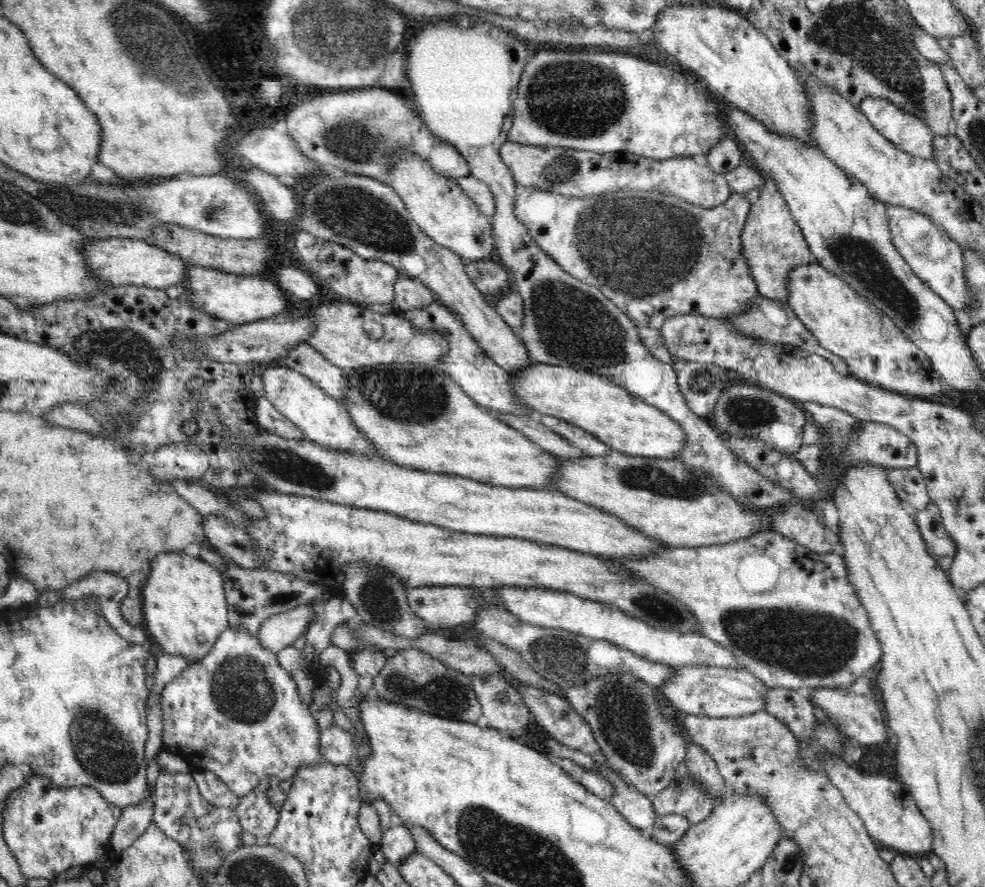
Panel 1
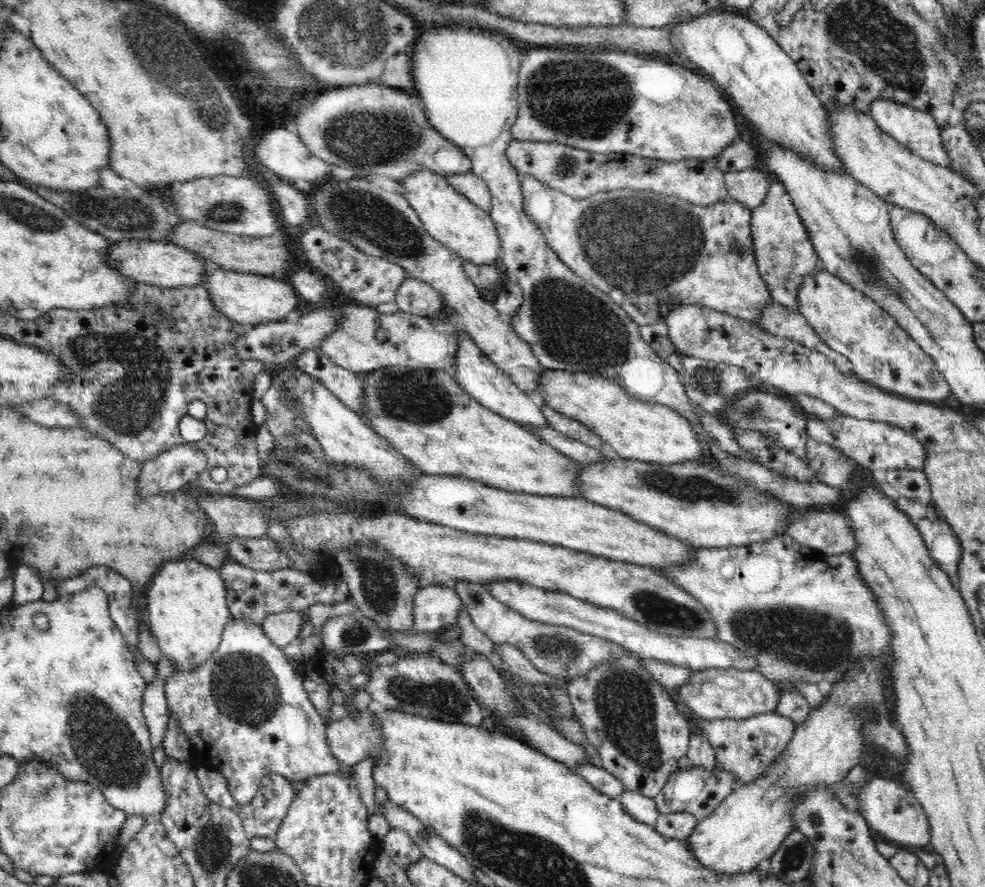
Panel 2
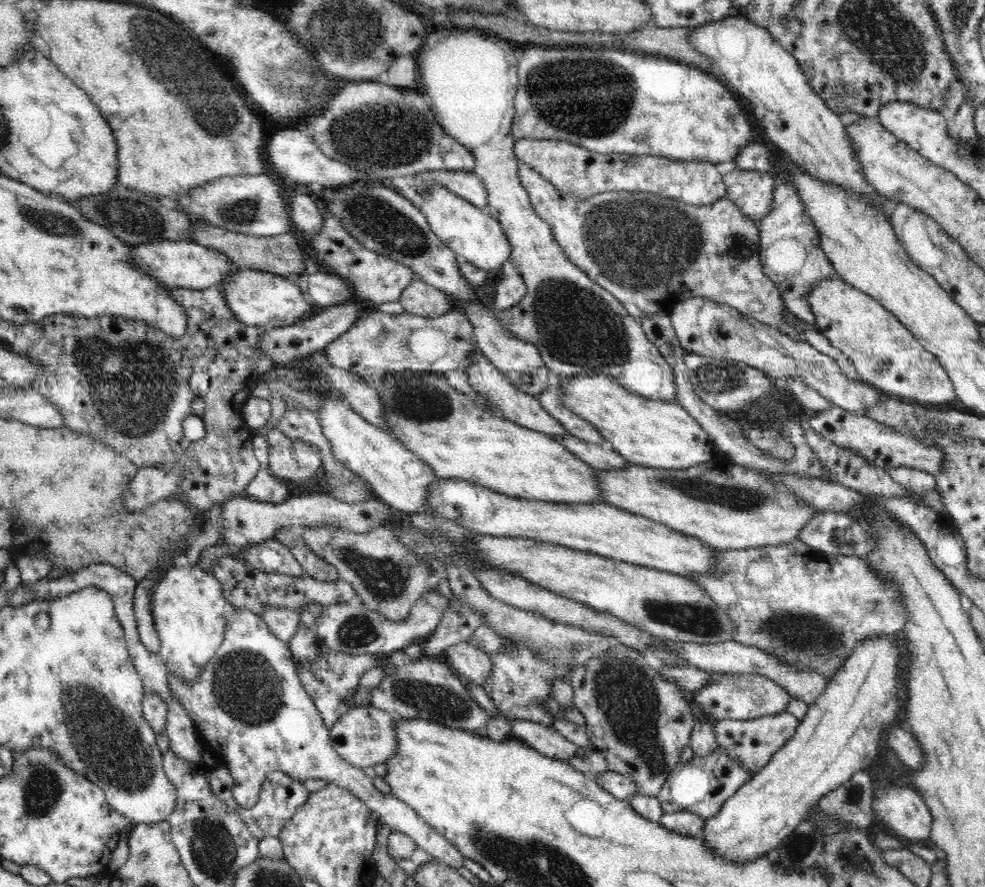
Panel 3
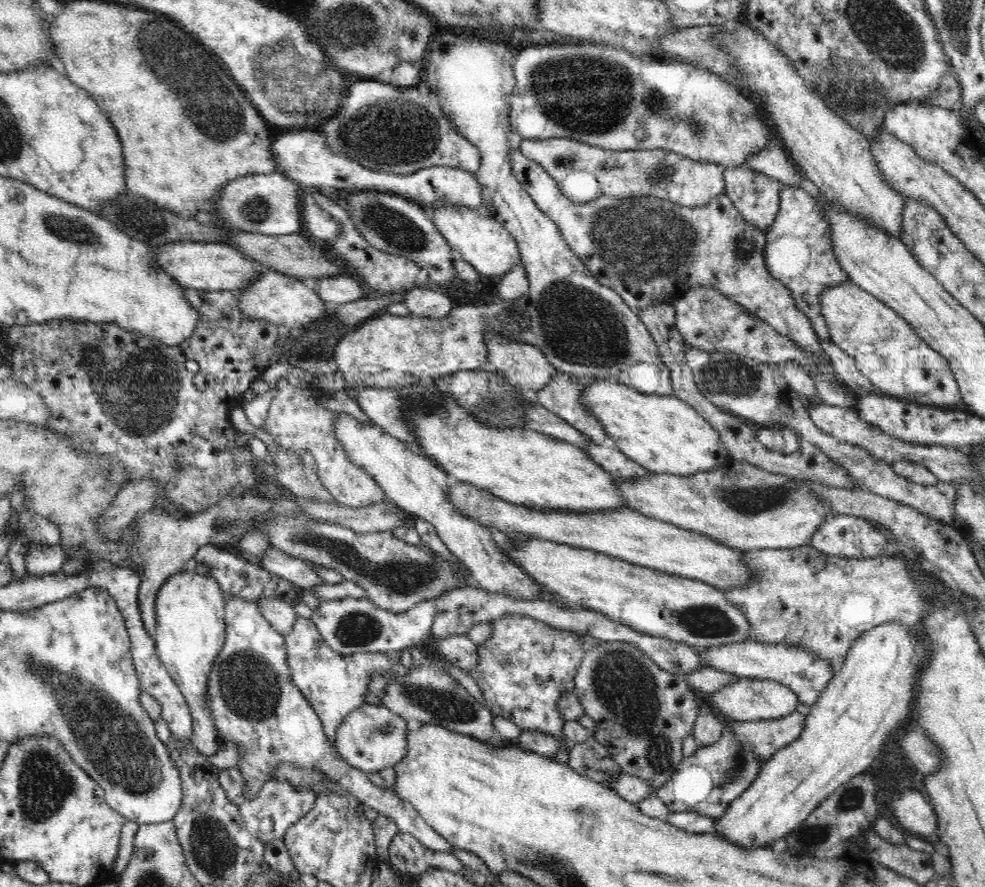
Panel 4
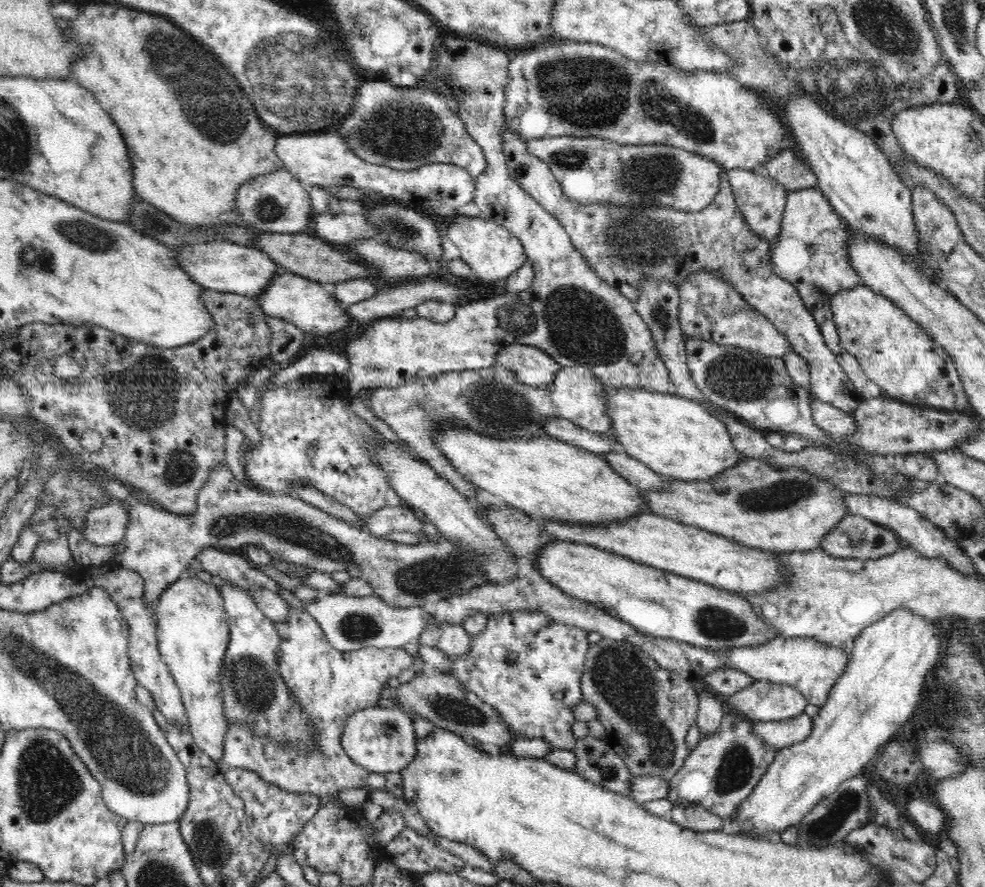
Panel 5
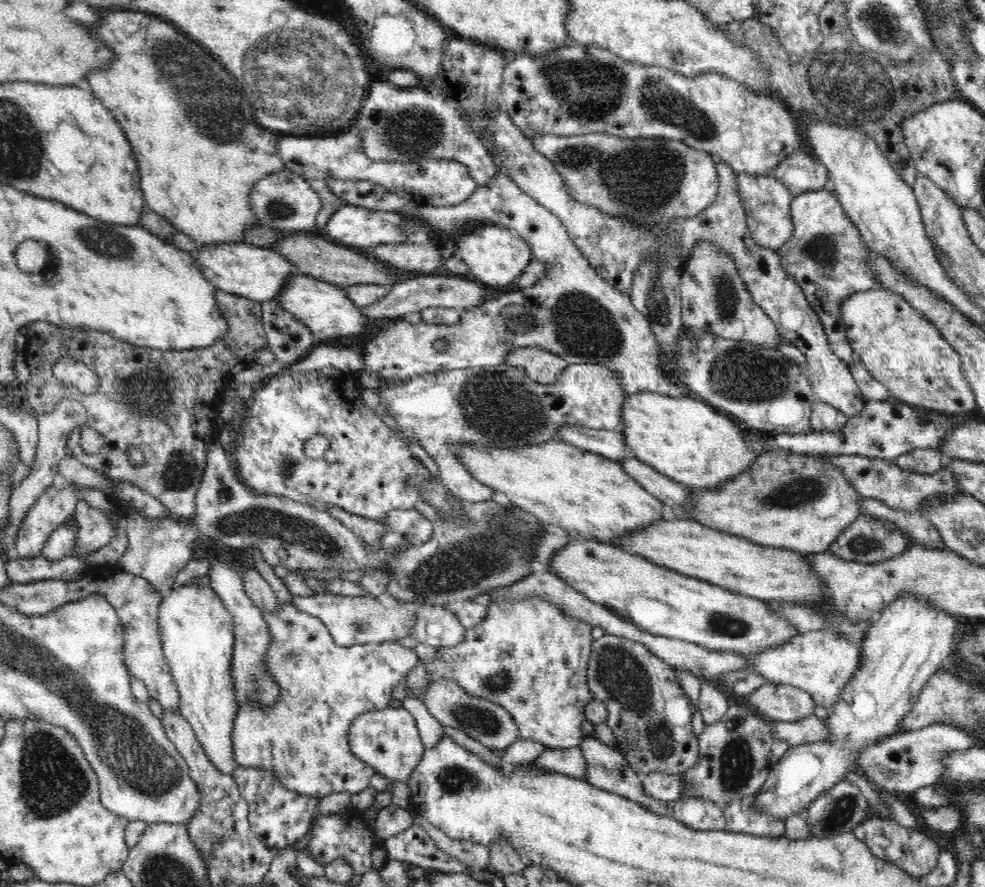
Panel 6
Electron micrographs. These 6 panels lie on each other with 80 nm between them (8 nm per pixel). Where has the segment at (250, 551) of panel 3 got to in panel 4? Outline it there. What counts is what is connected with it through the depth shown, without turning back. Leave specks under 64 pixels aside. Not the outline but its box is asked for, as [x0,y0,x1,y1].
[262,545,324,589]

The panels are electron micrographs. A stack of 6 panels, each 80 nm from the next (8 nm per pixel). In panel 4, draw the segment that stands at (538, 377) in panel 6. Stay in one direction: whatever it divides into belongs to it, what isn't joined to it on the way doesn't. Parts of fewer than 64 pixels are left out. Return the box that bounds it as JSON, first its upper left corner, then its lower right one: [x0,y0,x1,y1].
[483,330,557,400]

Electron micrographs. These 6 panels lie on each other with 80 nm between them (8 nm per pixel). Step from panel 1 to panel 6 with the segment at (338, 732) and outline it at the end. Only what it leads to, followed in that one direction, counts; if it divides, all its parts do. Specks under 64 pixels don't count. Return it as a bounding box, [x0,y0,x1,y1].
[348,707,425,785]

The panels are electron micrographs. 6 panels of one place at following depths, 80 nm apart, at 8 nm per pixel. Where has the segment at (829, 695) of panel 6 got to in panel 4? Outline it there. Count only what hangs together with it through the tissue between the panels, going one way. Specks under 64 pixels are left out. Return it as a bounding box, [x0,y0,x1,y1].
[698,641,838,706]

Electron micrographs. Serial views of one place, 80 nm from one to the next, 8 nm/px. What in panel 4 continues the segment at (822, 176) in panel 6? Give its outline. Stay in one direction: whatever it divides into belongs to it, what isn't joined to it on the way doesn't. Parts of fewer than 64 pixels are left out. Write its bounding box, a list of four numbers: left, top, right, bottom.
[744,143,807,187]

